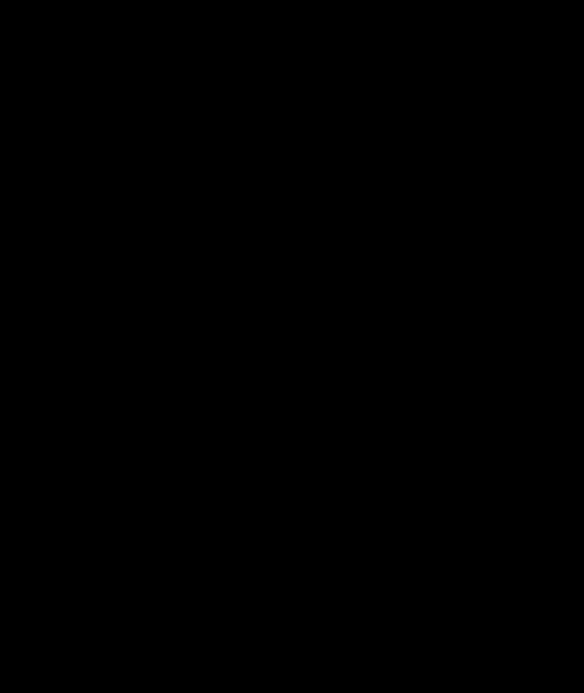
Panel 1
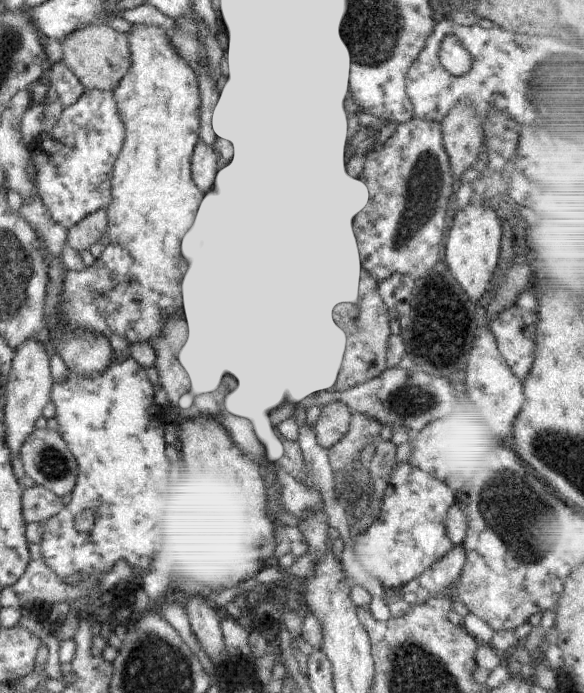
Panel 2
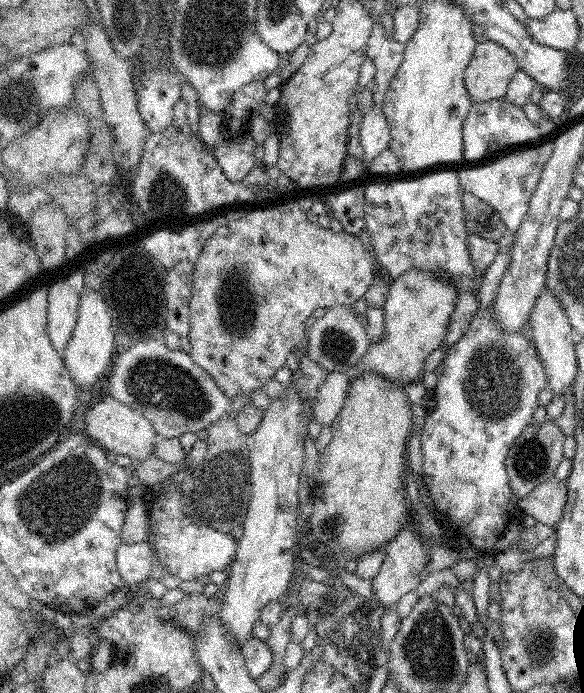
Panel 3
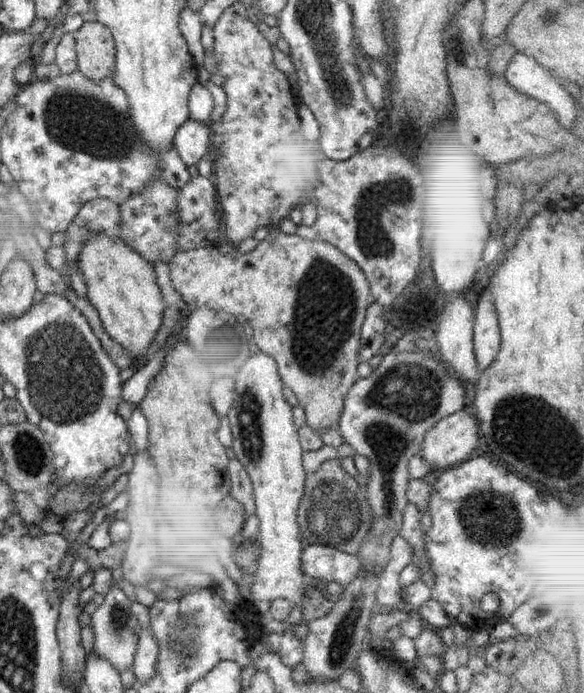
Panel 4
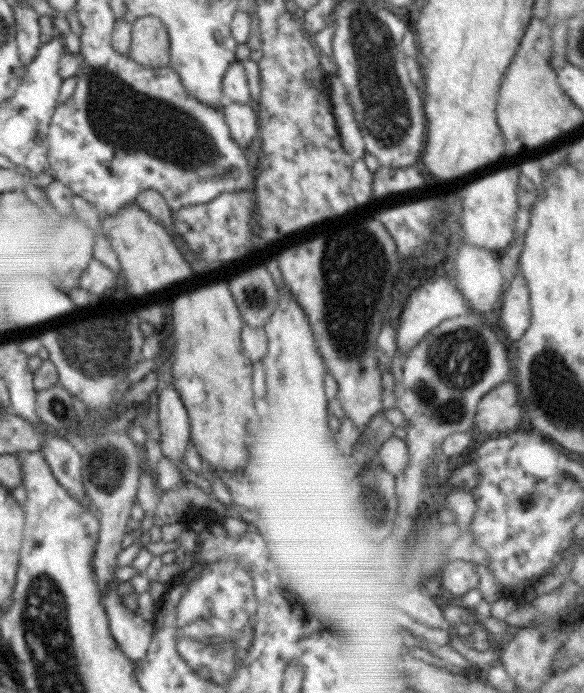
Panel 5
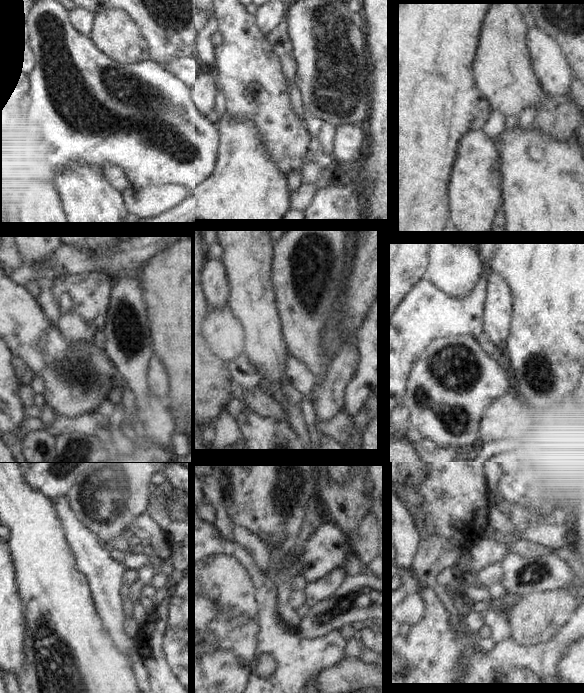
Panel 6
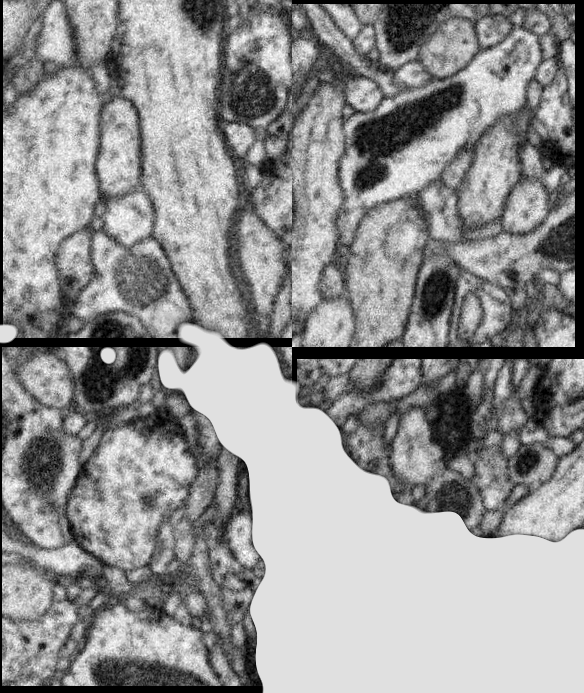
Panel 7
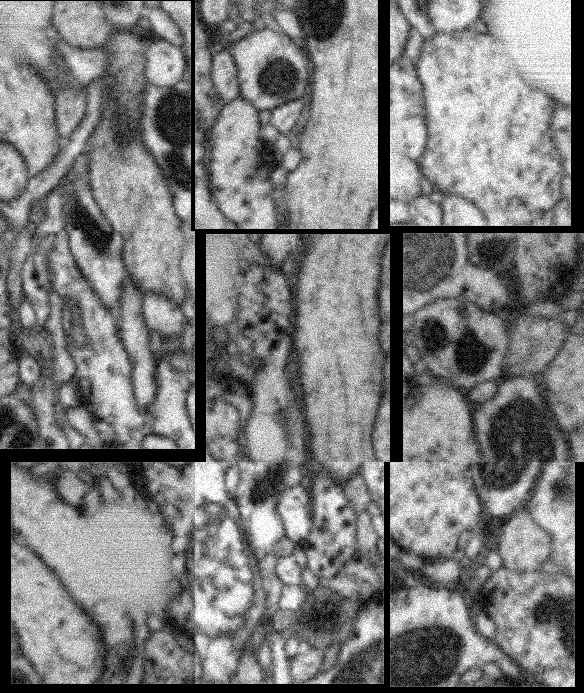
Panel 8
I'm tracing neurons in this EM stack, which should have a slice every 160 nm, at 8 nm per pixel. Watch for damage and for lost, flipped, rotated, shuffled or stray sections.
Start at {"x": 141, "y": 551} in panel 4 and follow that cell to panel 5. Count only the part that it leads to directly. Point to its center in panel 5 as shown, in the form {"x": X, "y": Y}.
{"x": 174, "y": 418}

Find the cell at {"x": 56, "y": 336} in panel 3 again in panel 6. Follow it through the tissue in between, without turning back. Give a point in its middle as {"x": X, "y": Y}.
{"x": 498, "y": 313}

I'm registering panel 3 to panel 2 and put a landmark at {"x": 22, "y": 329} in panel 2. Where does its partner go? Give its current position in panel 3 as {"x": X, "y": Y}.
{"x": 558, "y": 322}

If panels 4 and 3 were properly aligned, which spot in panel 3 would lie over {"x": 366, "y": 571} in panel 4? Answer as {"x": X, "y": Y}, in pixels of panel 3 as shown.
{"x": 183, "y": 555}

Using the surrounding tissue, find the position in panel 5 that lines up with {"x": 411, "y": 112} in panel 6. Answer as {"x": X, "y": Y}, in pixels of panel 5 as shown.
{"x": 442, "y": 135}

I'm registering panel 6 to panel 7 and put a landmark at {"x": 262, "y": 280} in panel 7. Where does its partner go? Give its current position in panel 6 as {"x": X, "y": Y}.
{"x": 297, "y": 278}

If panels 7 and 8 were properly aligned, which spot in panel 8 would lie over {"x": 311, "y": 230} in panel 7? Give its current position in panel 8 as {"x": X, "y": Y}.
{"x": 209, "y": 205}

